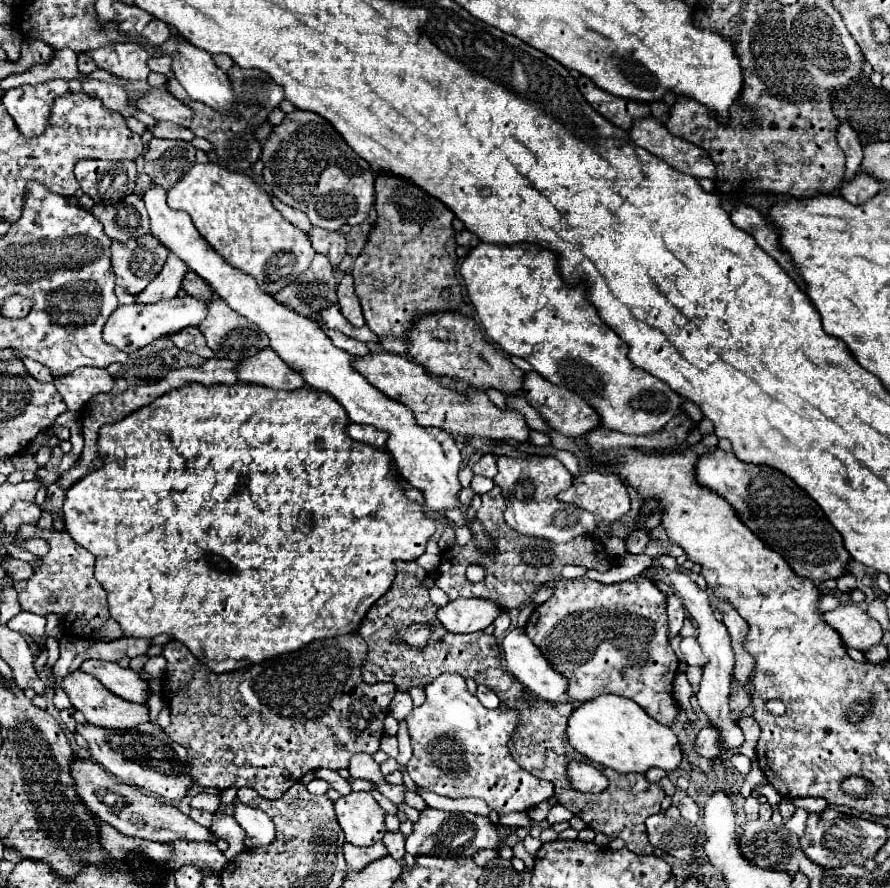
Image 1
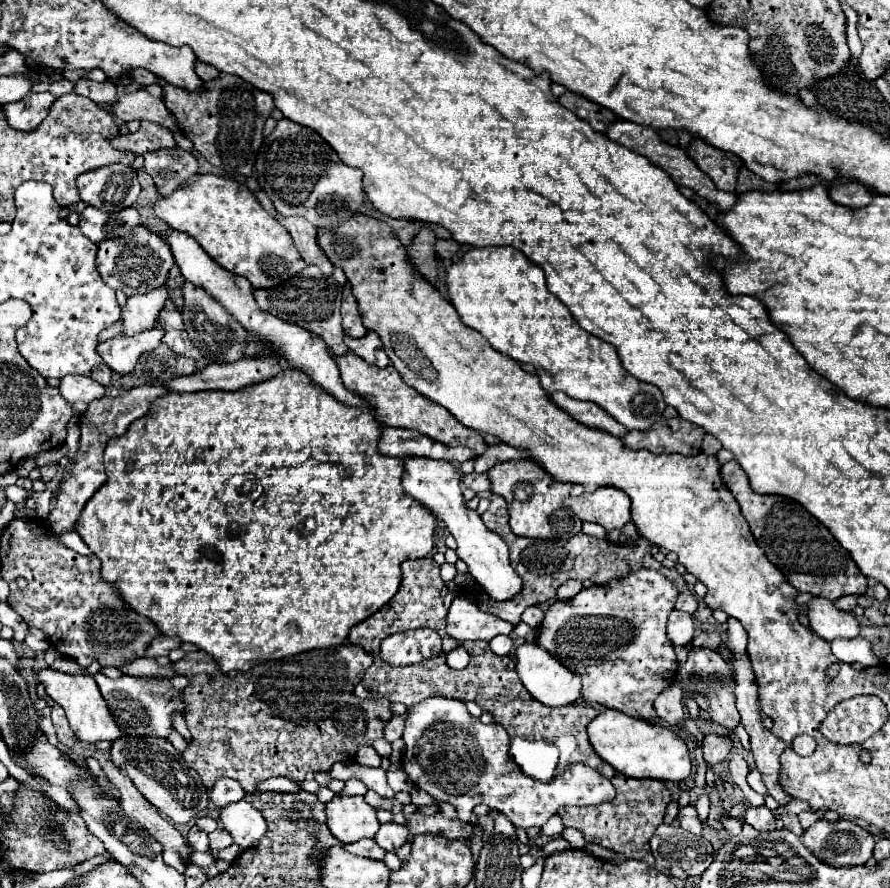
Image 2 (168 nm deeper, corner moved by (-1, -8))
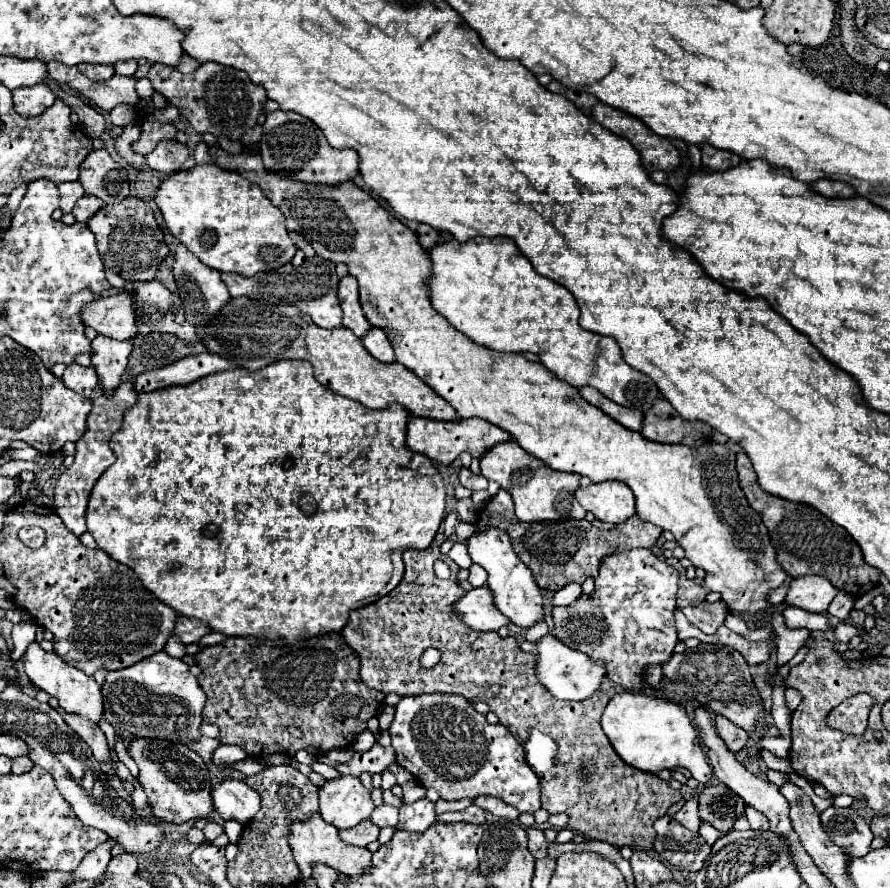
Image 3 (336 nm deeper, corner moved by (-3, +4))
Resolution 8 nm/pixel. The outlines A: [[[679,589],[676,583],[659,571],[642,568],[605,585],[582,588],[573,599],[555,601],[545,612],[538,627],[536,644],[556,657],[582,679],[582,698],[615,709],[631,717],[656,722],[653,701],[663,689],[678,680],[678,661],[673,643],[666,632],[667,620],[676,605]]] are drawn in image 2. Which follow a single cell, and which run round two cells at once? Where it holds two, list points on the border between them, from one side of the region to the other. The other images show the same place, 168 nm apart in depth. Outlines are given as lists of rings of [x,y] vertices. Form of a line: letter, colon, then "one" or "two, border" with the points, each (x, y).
A: one

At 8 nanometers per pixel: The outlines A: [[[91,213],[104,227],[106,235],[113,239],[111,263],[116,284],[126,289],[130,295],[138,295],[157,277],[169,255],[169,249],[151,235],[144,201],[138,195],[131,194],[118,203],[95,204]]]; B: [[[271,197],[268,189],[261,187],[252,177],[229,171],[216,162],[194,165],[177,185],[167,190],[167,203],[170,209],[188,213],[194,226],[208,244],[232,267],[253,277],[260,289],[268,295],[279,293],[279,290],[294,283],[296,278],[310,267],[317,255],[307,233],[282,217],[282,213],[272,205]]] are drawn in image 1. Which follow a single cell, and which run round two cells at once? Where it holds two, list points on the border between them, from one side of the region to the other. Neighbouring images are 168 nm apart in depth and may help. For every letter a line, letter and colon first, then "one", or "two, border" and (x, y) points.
A: two, border (150, 233), (148, 232), (123, 242), (113, 241)
B: one

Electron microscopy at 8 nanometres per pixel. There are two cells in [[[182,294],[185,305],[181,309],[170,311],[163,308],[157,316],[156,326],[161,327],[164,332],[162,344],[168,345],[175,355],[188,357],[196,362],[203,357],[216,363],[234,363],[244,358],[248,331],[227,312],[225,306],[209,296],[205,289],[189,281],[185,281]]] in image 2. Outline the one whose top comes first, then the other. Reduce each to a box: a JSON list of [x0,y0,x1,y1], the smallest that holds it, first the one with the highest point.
[[181,281,248,363],[156,308,203,362]]

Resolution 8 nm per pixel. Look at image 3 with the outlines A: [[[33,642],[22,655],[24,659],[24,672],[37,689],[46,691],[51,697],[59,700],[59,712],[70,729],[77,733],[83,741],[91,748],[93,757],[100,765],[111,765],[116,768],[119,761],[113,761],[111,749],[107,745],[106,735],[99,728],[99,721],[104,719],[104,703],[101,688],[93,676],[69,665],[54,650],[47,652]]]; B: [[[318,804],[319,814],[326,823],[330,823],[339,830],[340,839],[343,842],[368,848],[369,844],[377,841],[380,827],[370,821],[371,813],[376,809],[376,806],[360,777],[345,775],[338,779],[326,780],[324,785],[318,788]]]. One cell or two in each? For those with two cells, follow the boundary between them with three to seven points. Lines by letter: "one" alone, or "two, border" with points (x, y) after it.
A: two, border (59, 709), (61, 708), (66, 712), (82, 716), (96, 724)
B: two, border (369, 820), (361, 820), (354, 827), (339, 830)

